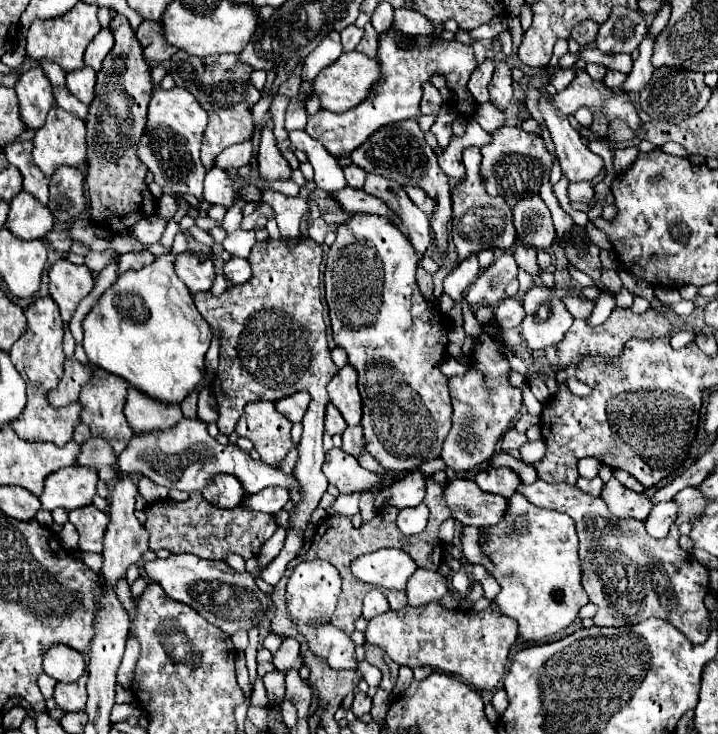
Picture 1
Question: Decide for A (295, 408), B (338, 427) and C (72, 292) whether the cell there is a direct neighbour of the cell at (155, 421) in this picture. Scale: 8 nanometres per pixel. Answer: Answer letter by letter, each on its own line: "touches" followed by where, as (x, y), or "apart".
A: apart
B: apart
C: apart

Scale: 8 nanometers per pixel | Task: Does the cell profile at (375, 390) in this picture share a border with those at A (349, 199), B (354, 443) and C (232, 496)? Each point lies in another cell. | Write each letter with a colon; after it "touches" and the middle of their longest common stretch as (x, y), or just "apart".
A: touches (379, 215)
B: touches (362, 437)
C: apart

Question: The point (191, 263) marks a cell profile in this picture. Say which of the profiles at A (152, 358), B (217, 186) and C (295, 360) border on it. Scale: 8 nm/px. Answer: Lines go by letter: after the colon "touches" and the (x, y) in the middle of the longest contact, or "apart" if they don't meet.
A: touches (177, 274)
B: apart
C: touches (201, 291)

